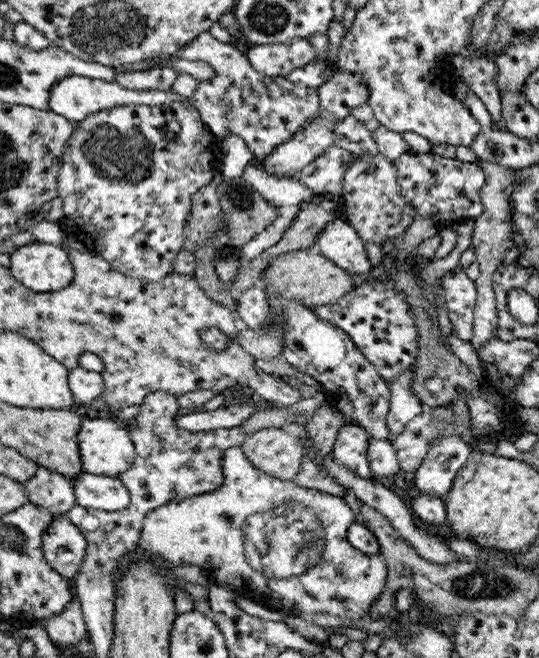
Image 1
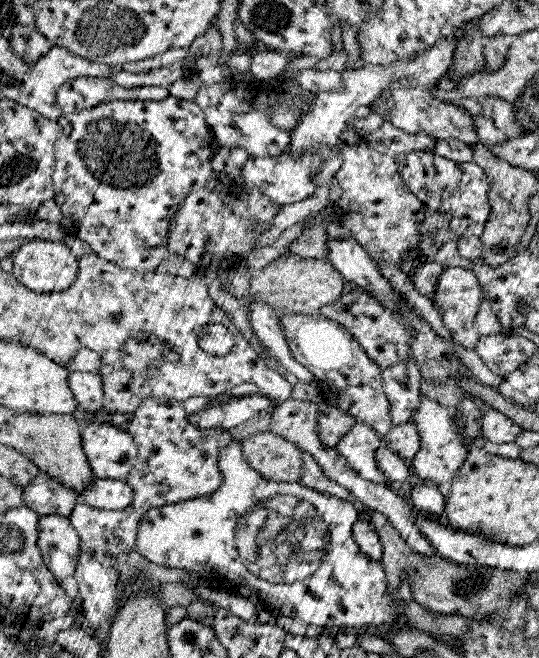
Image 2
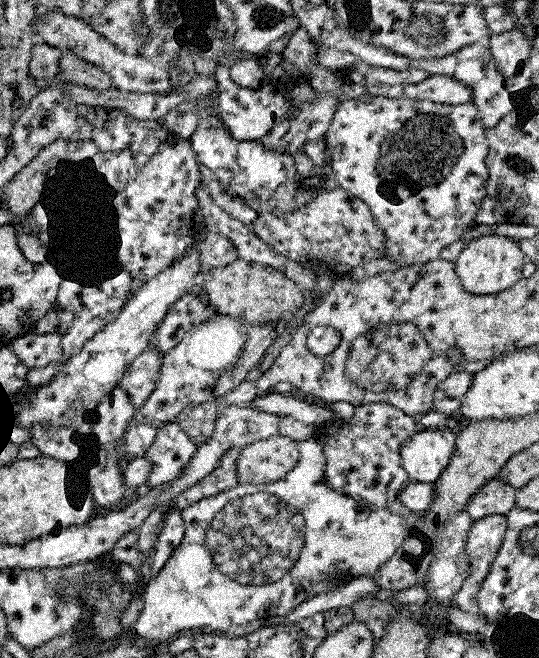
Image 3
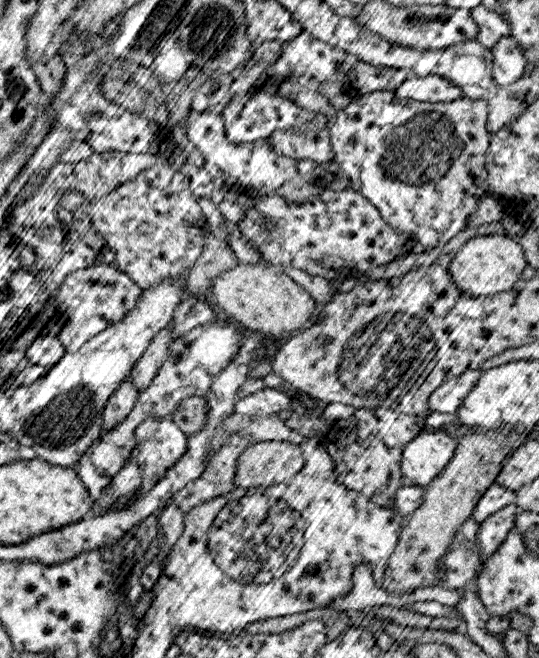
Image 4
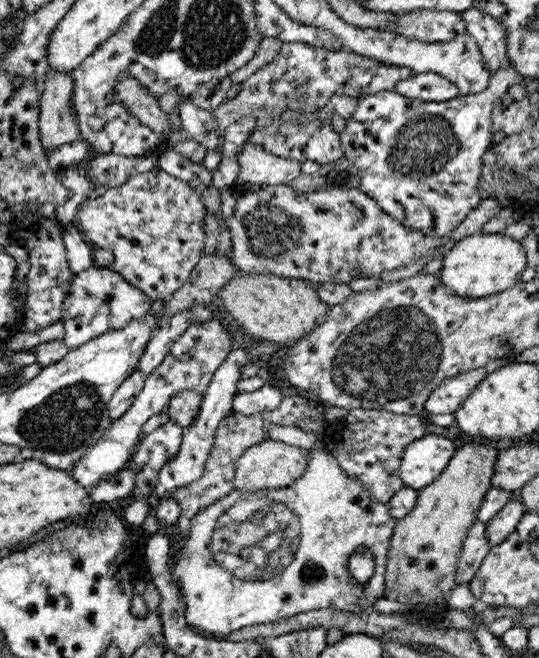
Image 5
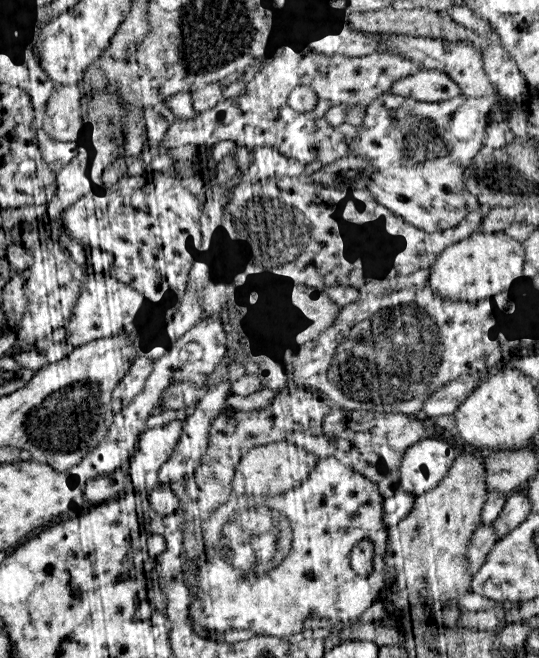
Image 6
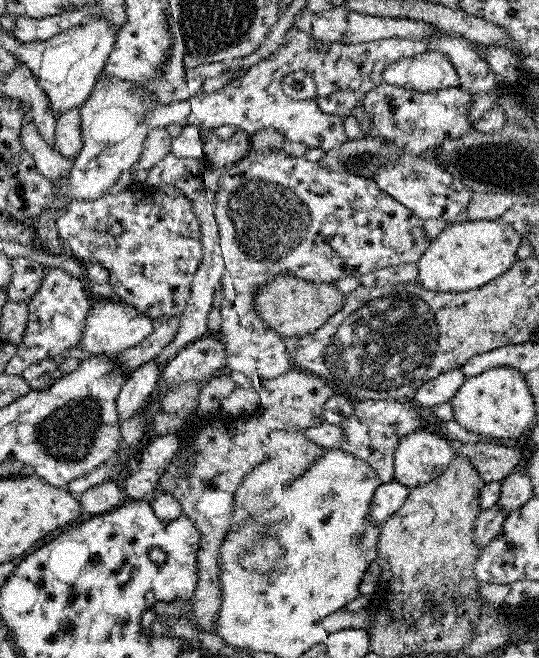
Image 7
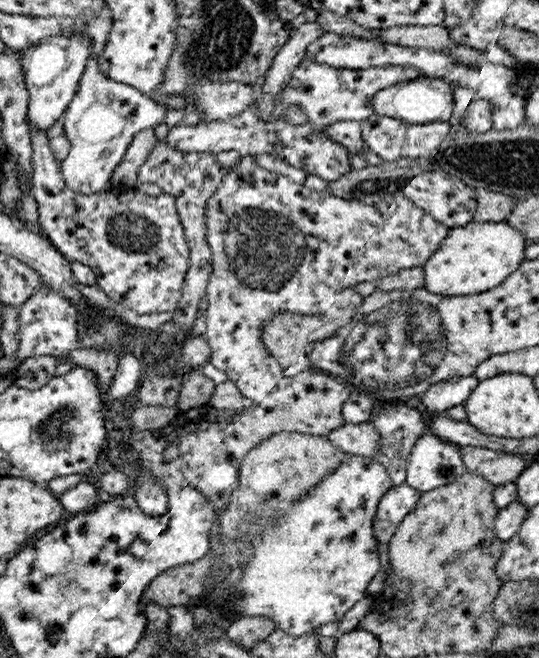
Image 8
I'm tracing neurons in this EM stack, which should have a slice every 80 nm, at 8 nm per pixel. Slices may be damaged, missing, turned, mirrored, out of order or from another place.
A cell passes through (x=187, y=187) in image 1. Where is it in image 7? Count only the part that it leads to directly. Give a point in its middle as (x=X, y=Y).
(x=418, y=122)

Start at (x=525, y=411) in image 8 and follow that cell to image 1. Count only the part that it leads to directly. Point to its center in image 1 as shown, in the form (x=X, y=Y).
(x=17, y=372)

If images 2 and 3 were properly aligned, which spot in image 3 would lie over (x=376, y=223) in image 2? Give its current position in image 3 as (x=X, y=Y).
(x=162, y=223)

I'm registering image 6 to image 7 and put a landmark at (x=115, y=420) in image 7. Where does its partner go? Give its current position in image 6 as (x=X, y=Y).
(x=111, y=406)

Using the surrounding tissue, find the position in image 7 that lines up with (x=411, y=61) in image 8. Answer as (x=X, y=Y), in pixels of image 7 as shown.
(x=416, y=34)

